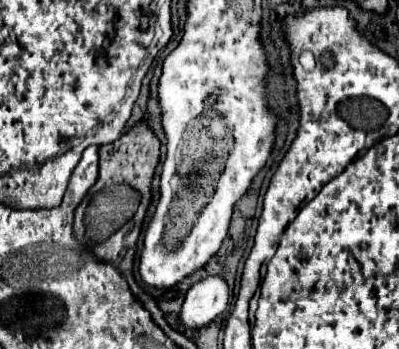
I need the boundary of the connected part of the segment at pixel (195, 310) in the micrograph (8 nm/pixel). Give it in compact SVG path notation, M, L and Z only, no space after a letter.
M206 275L188 289L180 311L180 321L194 329L206 327L226 311L228 299L230 287L226 279L222 275Z

